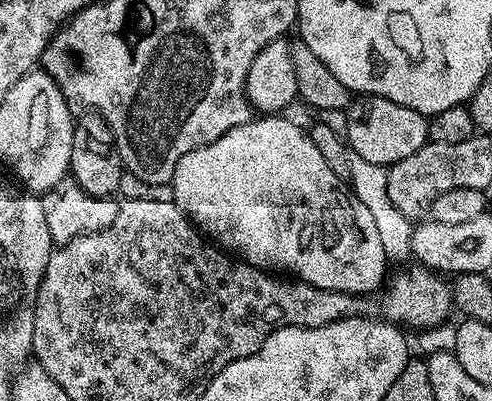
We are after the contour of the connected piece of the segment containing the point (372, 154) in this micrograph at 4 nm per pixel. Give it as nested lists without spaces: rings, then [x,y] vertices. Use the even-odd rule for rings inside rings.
[[[361,95],[352,98],[347,109],[347,134],[345,142],[354,154],[366,161],[388,168],[397,161],[405,161],[405,157],[413,157],[417,149],[428,143],[428,120],[413,109],[405,109],[405,105],[397,105],[397,101],[389,101],[376,95]]]

